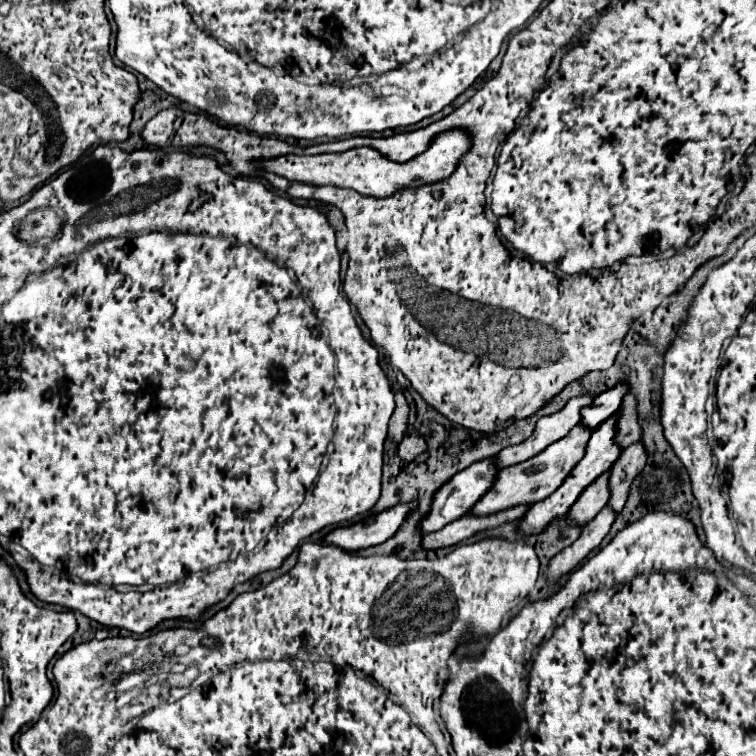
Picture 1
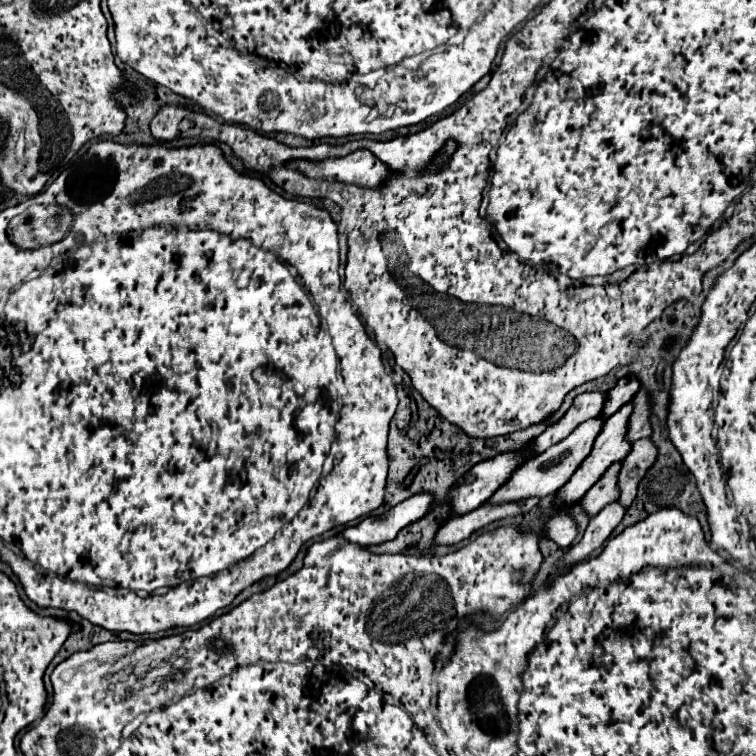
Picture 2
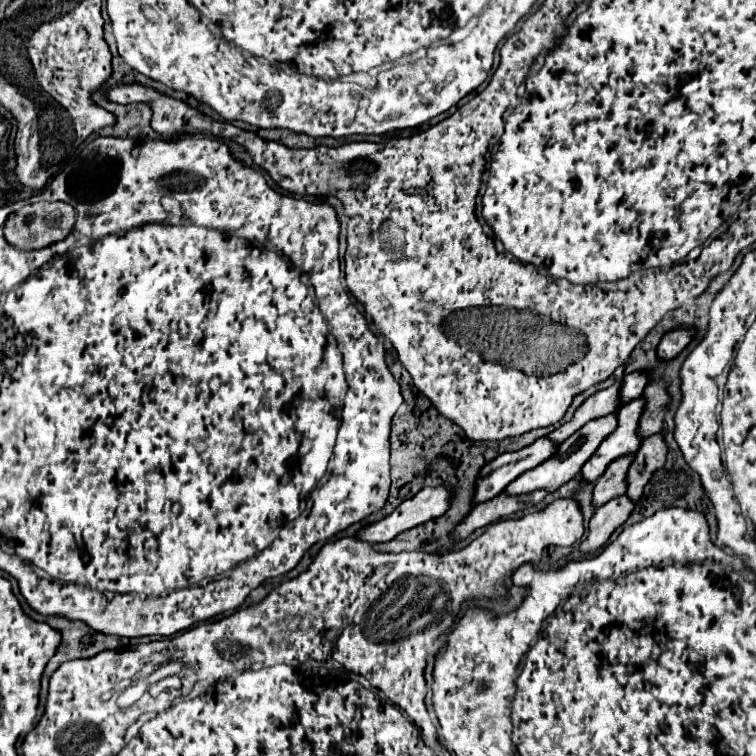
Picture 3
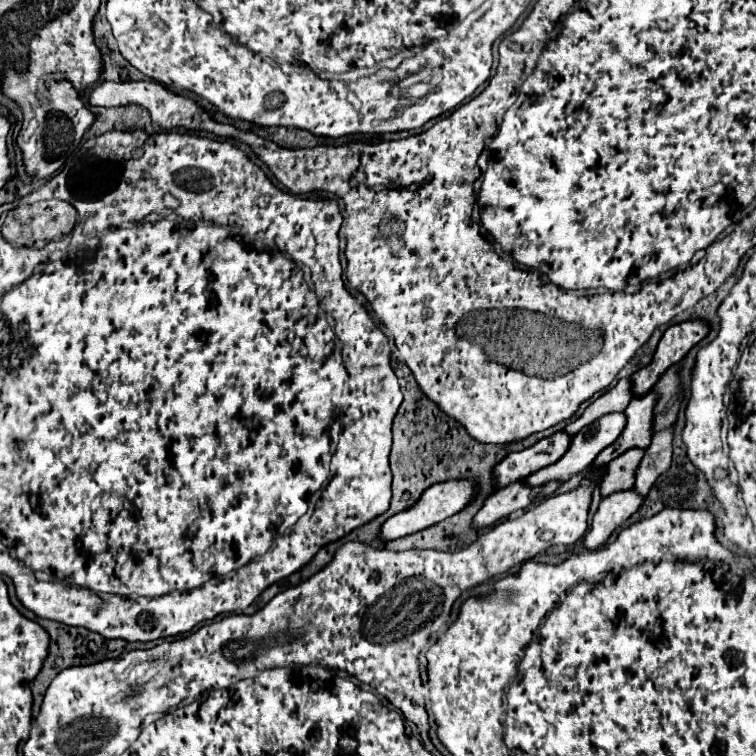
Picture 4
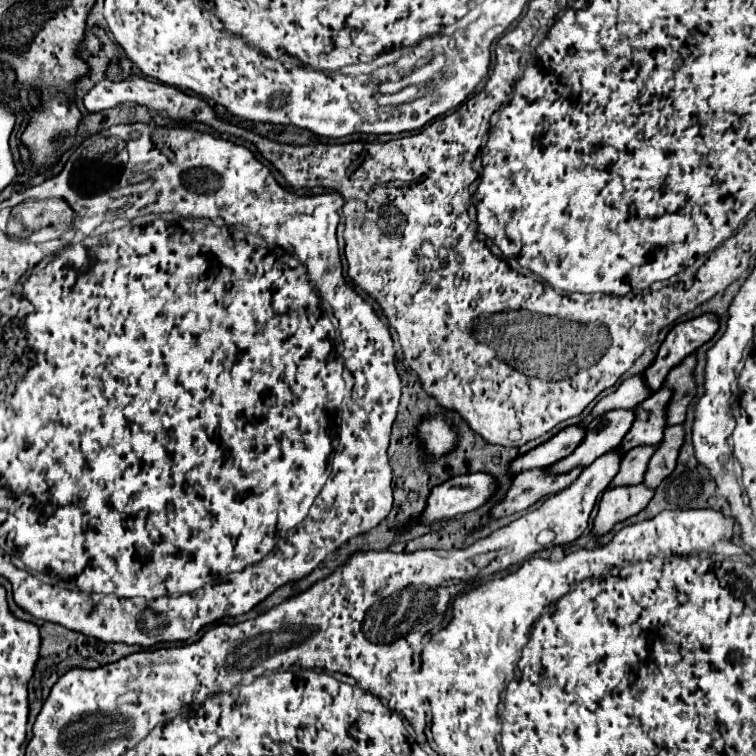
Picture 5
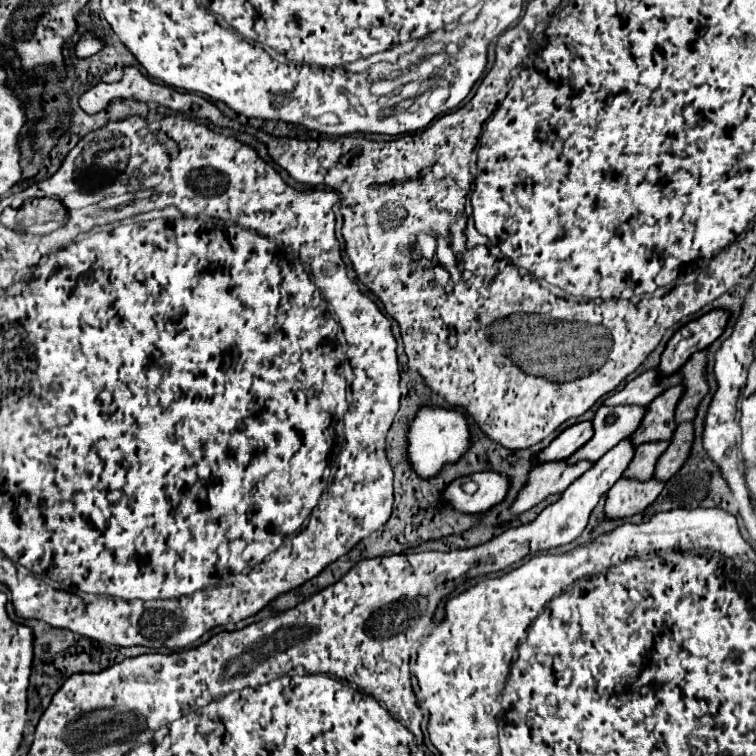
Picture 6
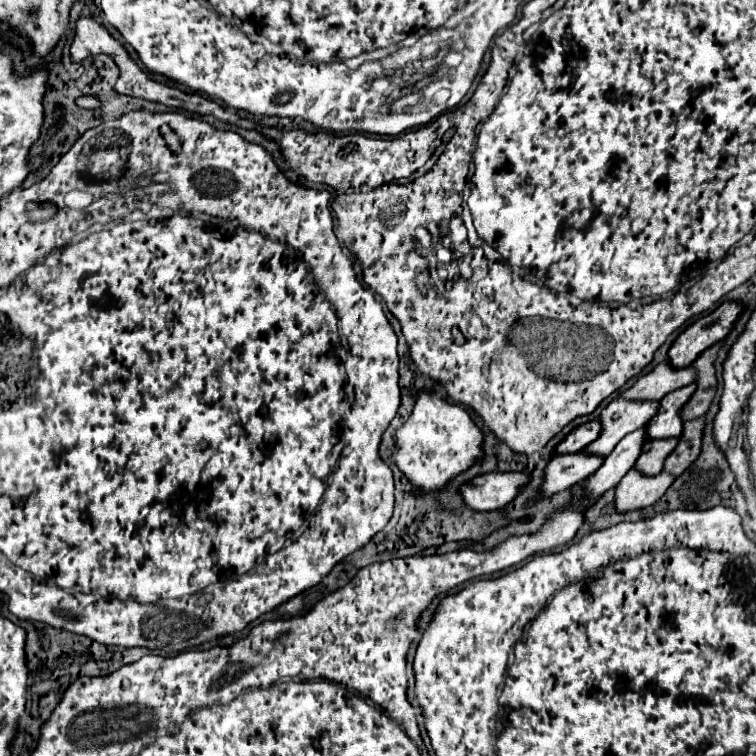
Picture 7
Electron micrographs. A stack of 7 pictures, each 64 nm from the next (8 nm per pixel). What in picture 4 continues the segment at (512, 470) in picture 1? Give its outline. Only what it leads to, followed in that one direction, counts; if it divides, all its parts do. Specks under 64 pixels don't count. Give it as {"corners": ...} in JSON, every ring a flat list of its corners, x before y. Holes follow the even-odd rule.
{"corners":[[608,414,608,416,602,416,602,418,594,420,592,424,584,426,578,434,572,436,566,454,564,454,558,462,540,468,538,472,526,476,522,482,524,482,528,488,534,488,534,486,542,486,542,484,548,484,548,482,560,482,560,484,562,484,562,482,570,480,574,474,578,474,578,472,582,472,584,468,588,468,590,462,598,456,598,452,604,450,604,446,612,444,612,440,616,440,616,436,620,436,622,430,624,430,624,414]]}

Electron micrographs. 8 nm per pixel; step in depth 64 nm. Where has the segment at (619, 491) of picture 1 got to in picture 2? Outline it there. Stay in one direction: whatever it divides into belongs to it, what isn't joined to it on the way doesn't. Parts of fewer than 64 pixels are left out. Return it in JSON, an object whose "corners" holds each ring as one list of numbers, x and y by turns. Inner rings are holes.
{"corners":[[642,438,632,444,632,450,622,460,622,468,618,474,618,490,620,490,618,502,624,508,632,504,636,496,636,484,644,478,644,472,652,466,654,458,656,458,656,446,648,438]]}

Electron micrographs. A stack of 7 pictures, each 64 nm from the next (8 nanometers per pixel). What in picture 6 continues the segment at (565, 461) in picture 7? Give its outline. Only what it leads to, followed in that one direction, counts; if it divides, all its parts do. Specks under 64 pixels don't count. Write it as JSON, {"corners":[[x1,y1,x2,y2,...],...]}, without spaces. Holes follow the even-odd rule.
{"corners":[[564,460,538,464,528,472,528,480,524,488,518,492,516,500,510,506,512,514,520,514,542,502,550,494,564,492,576,478,580,478,592,462,576,462,568,466]]}

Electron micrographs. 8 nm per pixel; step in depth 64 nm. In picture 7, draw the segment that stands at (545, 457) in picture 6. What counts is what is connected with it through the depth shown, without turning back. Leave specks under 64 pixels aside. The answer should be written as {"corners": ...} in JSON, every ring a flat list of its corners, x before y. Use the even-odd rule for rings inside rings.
{"corners":[[596,420,580,424,556,446,554,454,576,454,584,446,588,446,592,440,596,440,598,434,600,434,600,424]]}

